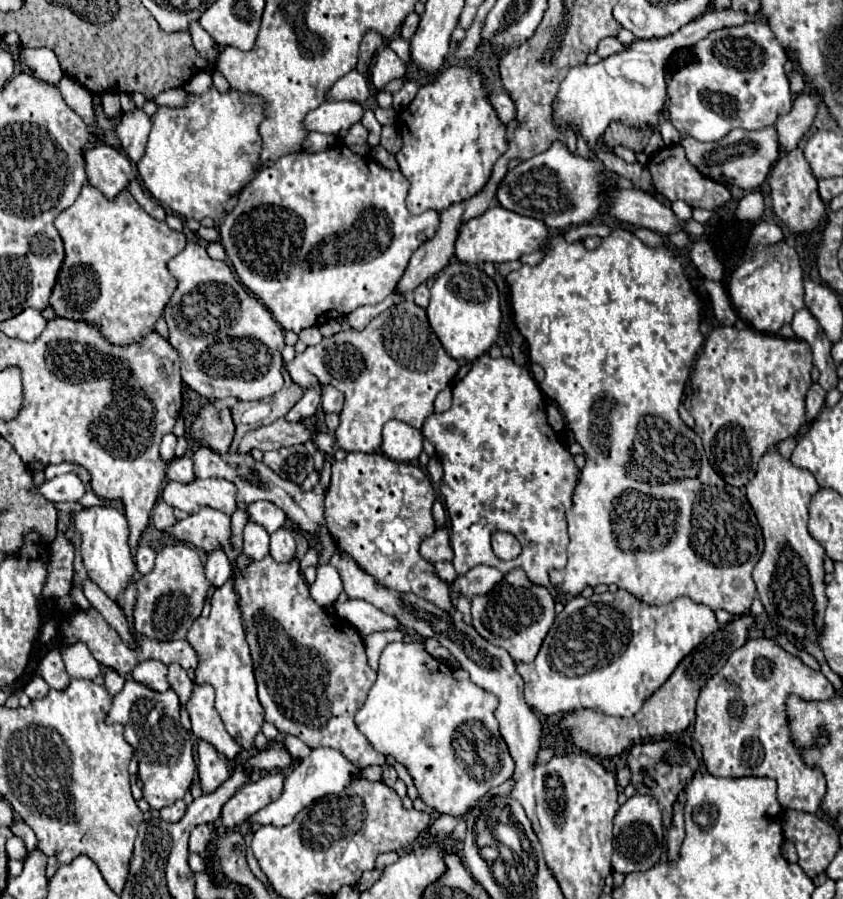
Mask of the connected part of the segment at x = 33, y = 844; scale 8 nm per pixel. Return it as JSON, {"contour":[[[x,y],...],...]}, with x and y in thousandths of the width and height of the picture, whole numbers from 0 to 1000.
{"contour":[[[18,908],[18,912],[15,912],[15,917],[13,917],[13,925],[18,928],[18,930],[23,930],[27,937],[30,937],[30,941],[32,941],[32,945],[39,945],[39,943],[44,943],[44,932],[42,932],[42,928],[39,928],[39,923],[23,910],[23,908]]]}

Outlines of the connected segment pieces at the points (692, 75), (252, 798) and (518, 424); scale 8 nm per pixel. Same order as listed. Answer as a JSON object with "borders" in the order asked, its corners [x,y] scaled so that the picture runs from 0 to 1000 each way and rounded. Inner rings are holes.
{"borders":[[[[881,27],[874,31],[843,36],[839,42],[824,49],[824,67],[798,82],[791,91],[791,105],[796,107],[794,133],[808,149],[822,151],[829,158],[855,156],[870,142],[900,145],[907,140],[917,140],[922,129],[936,125],[941,116],[936,89],[929,76],[931,67],[931,56],[919,44],[919,38],[910,27]]],[[[319,859],[312,861],[305,870],[288,872],[286,879],[279,881],[274,890],[262,901],[262,917],[267,921],[279,921],[288,914],[293,914],[302,903],[321,894],[333,885],[336,879],[336,859]]],[[[573,394],[556,416],[537,429],[537,452],[526,461],[511,461],[502,476],[502,485],[509,487],[518,501],[528,529],[523,534],[523,549],[535,578],[535,610],[540,614],[537,630],[542,638],[552,638],[566,627],[587,630],[594,636],[620,632],[632,650],[654,654],[654,634],[668,634],[673,630],[673,581],[670,567],[677,565],[680,547],[687,534],[687,521],[680,507],[661,489],[656,476],[649,472],[644,456],[644,438],[628,412],[613,407],[606,398],[582,398]],[[590,590],[606,592],[616,605],[618,616],[604,625],[592,623],[582,612],[582,594]]]]}

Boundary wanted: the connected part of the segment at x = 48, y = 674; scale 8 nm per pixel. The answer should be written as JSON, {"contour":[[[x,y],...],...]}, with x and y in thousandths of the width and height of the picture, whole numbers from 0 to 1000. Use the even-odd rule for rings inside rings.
{"contour":[[[60,723],[51,730],[51,734],[46,736],[46,750],[51,752],[51,756],[65,765],[65,768],[75,768],[82,761],[82,752],[79,745],[75,743],[75,732],[70,730],[68,723]]]}

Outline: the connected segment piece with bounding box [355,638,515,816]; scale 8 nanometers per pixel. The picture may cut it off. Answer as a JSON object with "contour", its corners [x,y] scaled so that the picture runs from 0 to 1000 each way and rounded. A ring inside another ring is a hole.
{"contour":[[[497,710],[492,714],[464,714],[457,719],[450,734],[447,759],[440,763],[431,788],[423,790],[421,803],[445,834],[466,841],[483,854],[497,888],[507,897],[521,905],[552,908],[582,877],[601,870],[611,857],[611,848],[592,816],[592,803],[585,796],[587,788],[590,776],[563,763],[554,745],[535,743],[526,734],[514,732]]]}

